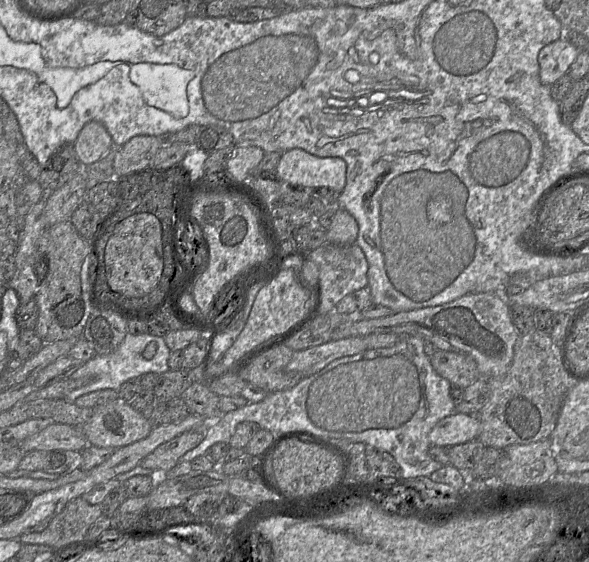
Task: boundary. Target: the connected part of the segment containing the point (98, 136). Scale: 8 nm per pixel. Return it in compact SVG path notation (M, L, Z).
M91 120L81 128L73 144L79 161L91 164L111 149L113 140L101 122Z

